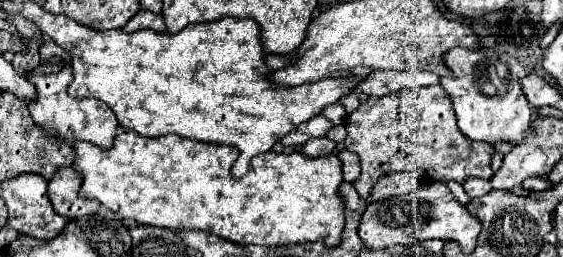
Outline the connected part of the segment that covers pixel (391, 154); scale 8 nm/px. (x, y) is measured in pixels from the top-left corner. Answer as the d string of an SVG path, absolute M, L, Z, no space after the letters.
M441 85L423 87L411 98L411 90L393 92L387 96L369 96L345 122L345 148L359 154L361 176L355 188L361 198L369 198L373 184L389 172L411 172L419 168L425 154L431 156L431 176L439 182L455 180L463 184L471 176L489 180L493 176L491 156L493 146L465 140L457 128L451 98Z

